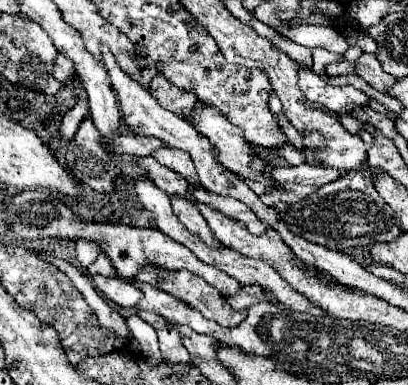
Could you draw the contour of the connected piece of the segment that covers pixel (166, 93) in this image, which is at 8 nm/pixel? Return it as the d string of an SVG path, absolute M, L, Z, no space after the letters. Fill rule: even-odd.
M156 74L152 78L150 94L156 98L162 108L166 108L178 116L184 116L184 120L187 121L190 120L190 113L198 100L194 92L184 93L182 89L172 86L162 74ZM182 96L184 96L184 102L182 102Z

